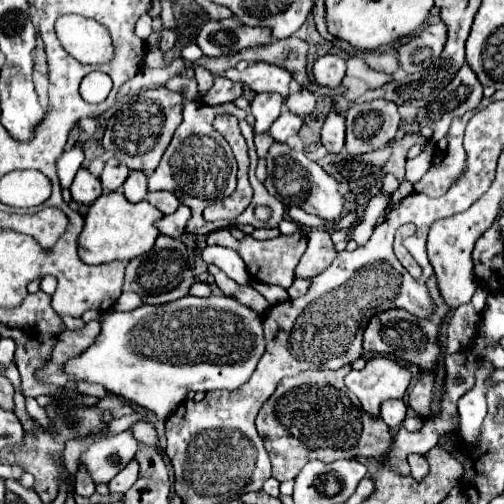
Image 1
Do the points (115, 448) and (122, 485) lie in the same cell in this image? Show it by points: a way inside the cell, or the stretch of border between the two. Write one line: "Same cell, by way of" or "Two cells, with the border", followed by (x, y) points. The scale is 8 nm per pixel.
Two cells, with the border (108, 482), (111, 482), (111, 479), (129, 464), (129, 461), (134, 460)

